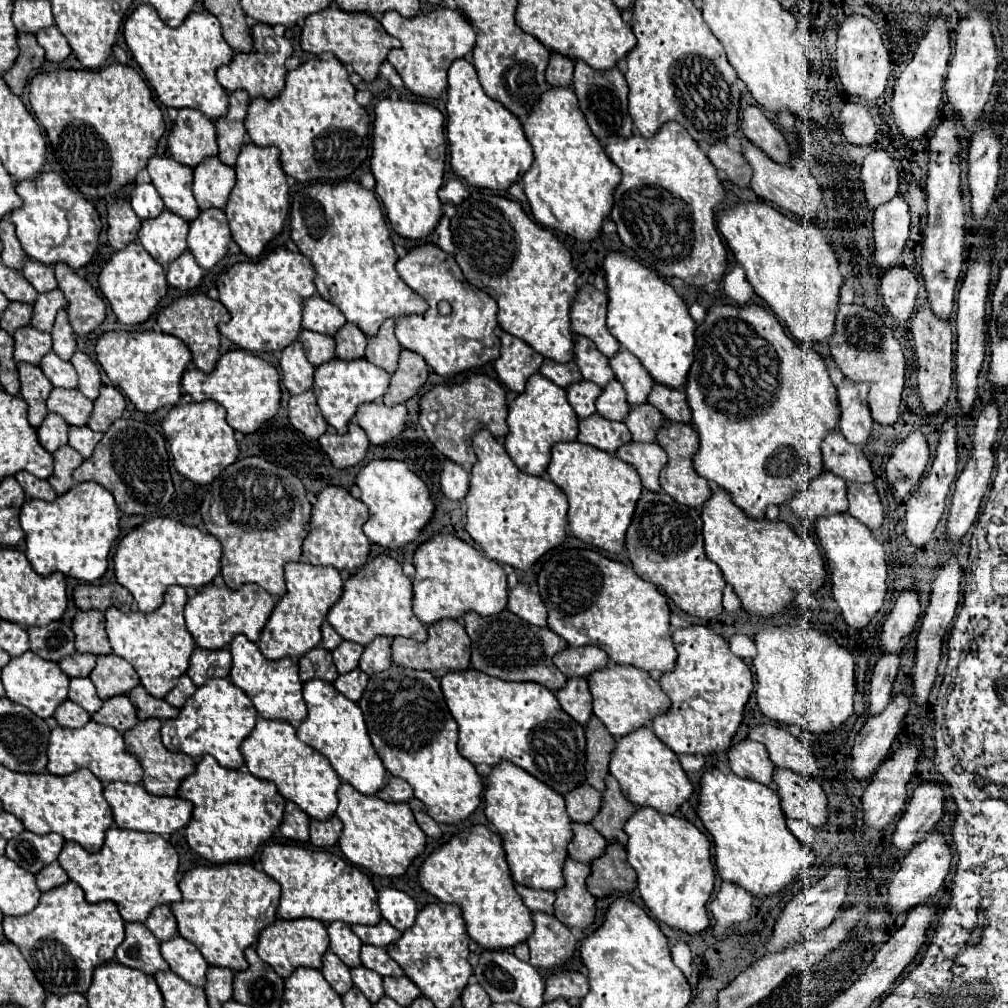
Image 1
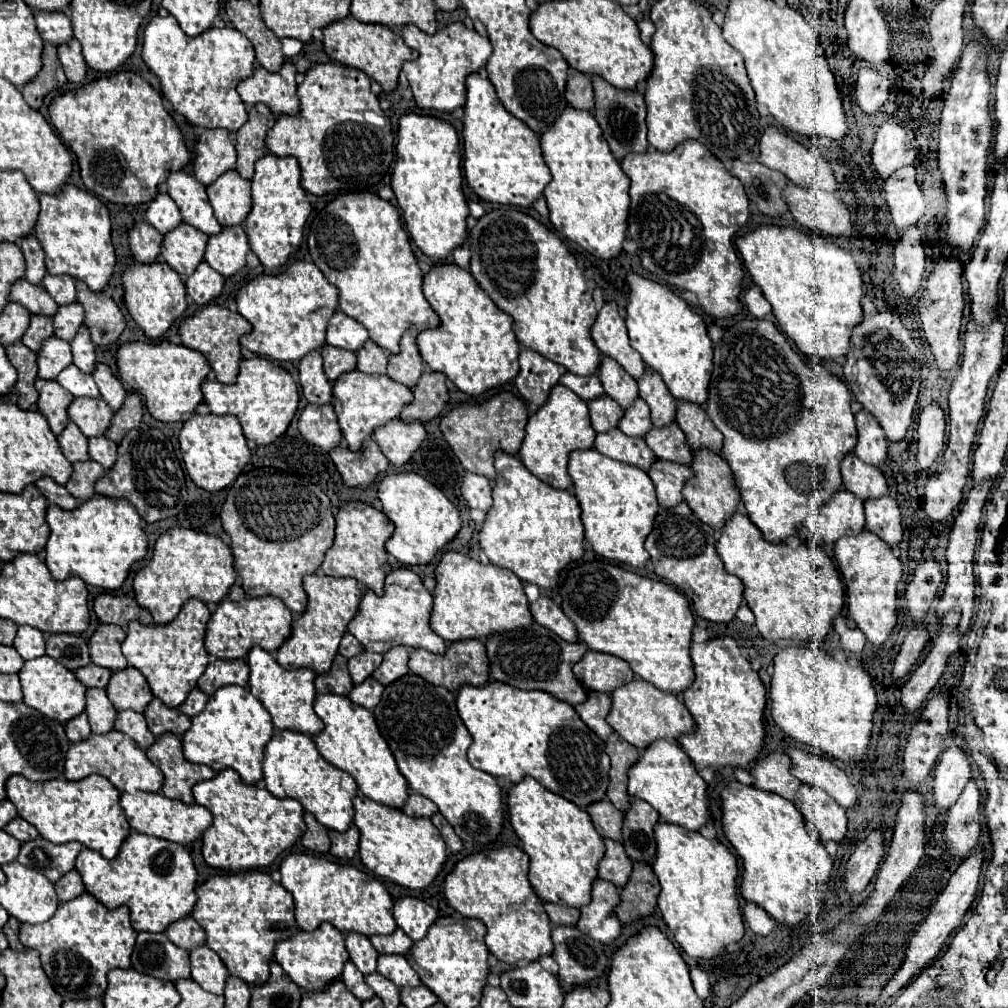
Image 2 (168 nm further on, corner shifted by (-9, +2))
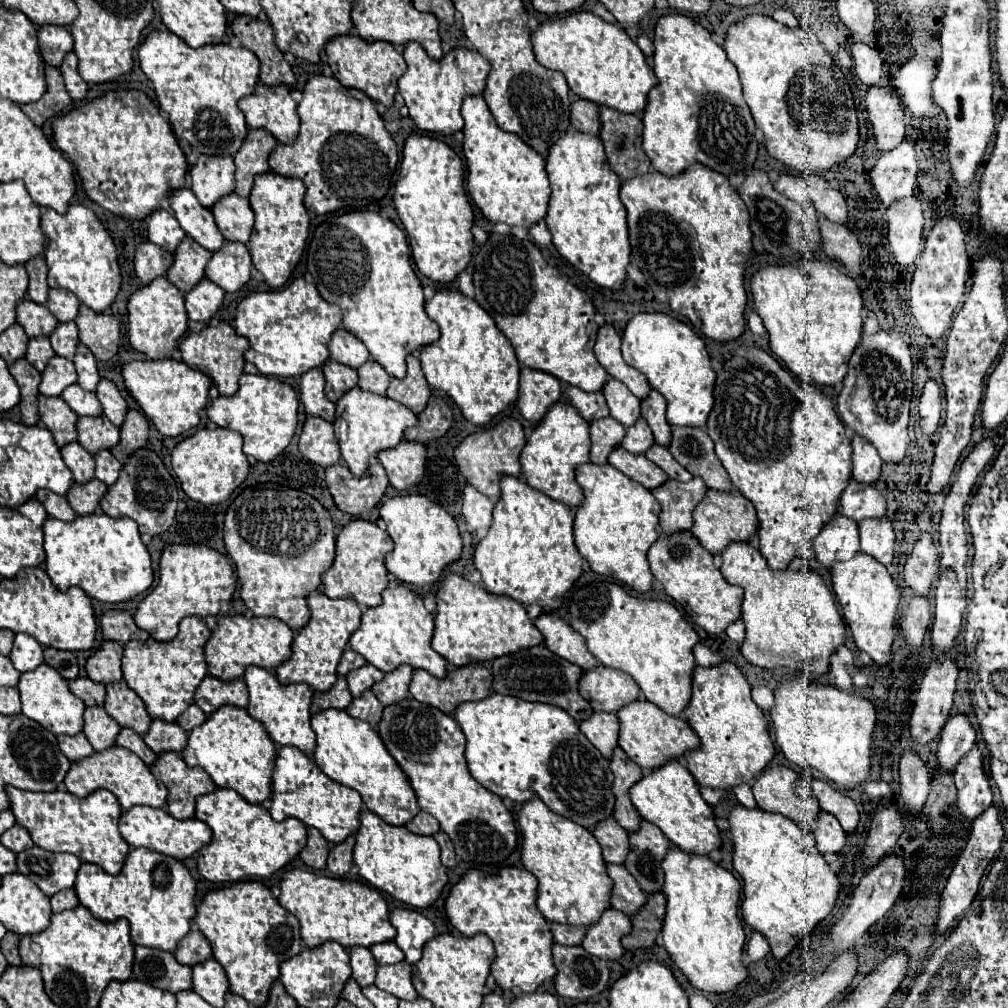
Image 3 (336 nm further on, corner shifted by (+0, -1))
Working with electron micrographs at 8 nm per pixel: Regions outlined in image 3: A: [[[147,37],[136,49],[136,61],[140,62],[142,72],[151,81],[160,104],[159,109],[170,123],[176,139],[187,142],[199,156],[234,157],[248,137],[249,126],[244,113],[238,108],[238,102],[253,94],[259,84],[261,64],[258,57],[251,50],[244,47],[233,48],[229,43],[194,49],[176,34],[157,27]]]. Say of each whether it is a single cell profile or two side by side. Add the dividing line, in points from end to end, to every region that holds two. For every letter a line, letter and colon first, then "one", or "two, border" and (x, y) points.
A: one

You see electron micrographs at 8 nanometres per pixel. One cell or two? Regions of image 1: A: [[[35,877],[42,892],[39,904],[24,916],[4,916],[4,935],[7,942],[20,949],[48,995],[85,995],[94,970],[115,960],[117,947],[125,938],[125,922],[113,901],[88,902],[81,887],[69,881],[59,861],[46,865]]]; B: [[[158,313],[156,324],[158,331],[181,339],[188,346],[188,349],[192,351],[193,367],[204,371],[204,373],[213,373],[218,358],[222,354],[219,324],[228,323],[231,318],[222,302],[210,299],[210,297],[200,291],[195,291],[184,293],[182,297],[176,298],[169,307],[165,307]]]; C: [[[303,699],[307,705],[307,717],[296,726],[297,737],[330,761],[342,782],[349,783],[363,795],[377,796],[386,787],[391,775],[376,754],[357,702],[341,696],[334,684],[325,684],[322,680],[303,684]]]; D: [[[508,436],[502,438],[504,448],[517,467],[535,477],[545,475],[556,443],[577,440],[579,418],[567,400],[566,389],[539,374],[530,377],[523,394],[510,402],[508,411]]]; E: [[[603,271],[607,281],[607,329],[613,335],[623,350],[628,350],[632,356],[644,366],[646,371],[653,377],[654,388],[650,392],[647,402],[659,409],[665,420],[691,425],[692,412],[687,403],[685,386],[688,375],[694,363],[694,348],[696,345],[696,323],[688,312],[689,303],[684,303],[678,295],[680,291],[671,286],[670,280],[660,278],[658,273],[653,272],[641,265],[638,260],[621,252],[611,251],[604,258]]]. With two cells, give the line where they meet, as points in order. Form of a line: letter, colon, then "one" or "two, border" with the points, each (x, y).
A: two, border (69, 882), (55, 888), (42, 893)
B: one
C: one
D: one
E: two, border (655, 382), (669, 388), (684, 388)

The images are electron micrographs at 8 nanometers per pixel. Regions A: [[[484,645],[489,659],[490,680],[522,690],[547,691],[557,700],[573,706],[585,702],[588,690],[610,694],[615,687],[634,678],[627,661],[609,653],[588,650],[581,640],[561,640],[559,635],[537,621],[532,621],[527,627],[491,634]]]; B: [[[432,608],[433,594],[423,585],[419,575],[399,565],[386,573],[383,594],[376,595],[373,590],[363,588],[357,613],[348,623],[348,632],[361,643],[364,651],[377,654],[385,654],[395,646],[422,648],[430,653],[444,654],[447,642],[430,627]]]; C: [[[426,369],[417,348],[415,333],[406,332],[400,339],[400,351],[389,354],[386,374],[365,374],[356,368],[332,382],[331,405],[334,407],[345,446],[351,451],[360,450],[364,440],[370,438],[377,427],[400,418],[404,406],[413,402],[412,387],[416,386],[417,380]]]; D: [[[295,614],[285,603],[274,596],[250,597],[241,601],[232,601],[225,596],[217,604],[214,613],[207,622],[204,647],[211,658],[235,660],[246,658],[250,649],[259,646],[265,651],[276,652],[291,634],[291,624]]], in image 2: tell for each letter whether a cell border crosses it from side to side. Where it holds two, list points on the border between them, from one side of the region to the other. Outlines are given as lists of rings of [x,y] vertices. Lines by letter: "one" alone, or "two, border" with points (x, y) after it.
A: two, border (587, 649), (571, 668), (572, 673), (587, 690)
B: one
C: two, border (385, 374), (398, 382), (411, 388)
D: one

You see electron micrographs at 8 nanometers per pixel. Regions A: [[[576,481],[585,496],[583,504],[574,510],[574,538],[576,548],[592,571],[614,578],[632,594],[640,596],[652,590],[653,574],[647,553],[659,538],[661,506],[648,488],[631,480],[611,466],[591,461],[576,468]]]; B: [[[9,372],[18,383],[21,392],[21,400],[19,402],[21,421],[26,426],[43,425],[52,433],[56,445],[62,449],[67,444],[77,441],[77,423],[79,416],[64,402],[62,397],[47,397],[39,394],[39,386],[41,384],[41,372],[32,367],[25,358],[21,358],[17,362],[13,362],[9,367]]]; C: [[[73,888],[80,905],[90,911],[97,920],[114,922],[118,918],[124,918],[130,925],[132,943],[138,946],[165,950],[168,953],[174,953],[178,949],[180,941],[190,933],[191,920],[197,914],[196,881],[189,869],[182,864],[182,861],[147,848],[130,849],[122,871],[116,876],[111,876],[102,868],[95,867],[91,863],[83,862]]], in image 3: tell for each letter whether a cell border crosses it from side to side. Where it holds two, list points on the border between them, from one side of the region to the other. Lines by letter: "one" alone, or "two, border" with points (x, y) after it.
A: one
B: two, border (39, 394), (37, 396), (37, 412), (40, 423)
C: one

